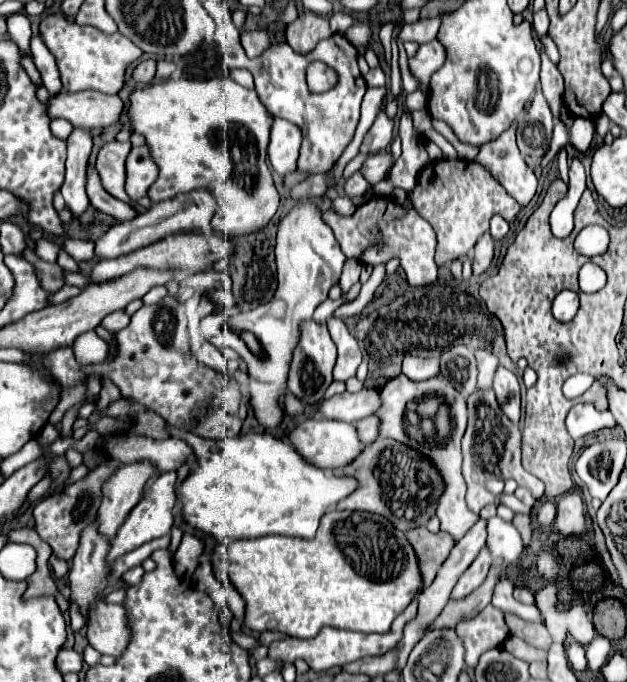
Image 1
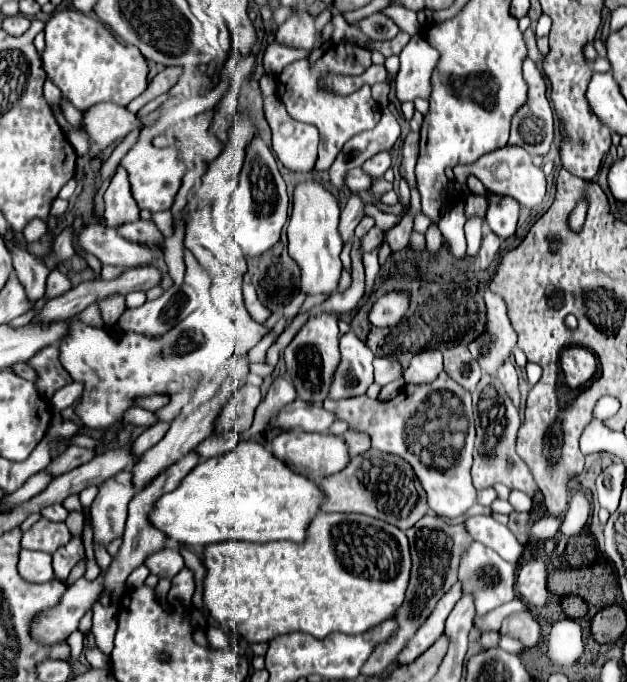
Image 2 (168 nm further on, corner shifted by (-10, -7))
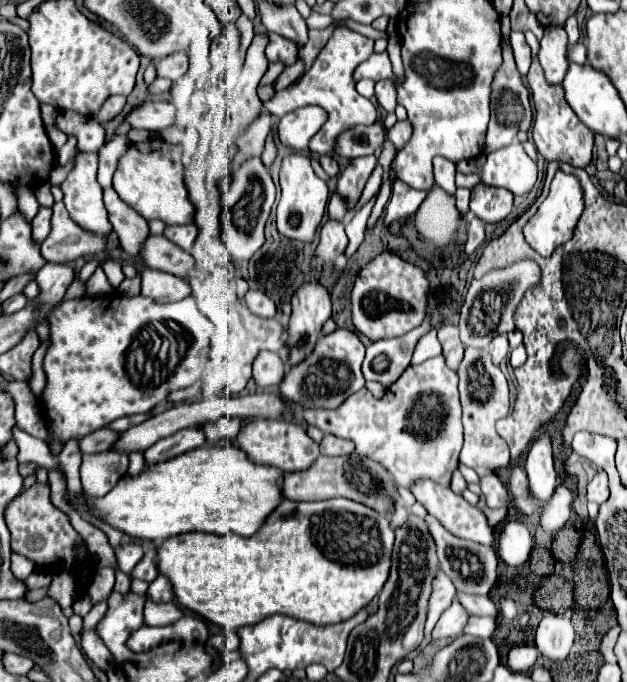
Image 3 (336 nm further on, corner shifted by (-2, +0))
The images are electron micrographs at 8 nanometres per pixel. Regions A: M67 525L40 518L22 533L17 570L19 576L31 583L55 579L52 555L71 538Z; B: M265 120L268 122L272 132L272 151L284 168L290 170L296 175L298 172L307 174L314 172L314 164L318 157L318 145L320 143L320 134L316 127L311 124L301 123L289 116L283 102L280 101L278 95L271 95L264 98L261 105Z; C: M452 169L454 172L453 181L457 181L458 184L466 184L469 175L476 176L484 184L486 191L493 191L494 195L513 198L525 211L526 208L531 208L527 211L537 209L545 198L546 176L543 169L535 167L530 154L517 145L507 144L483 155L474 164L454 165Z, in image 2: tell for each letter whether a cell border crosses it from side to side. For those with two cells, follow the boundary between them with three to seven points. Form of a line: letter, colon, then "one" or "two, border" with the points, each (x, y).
A: two, border (22, 549), (33, 549), (52, 554)
B: one
C: one

